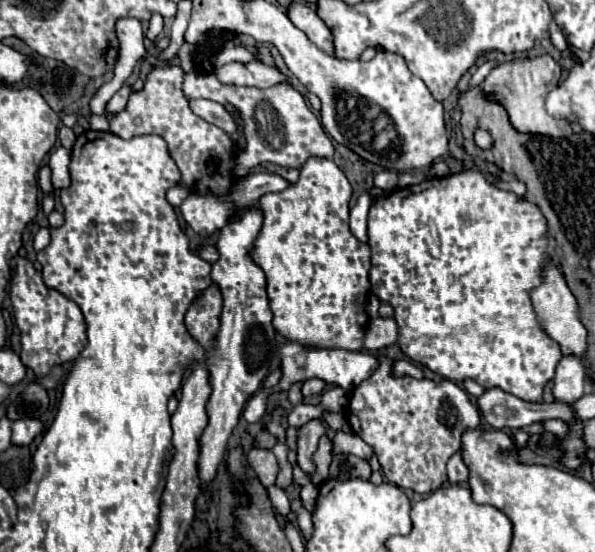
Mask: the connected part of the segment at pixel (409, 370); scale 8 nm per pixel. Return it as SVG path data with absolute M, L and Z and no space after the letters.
M398 360L394 364L394 374L396 376L412 376L412 378L424 378L420 366L408 362L408 360Z

